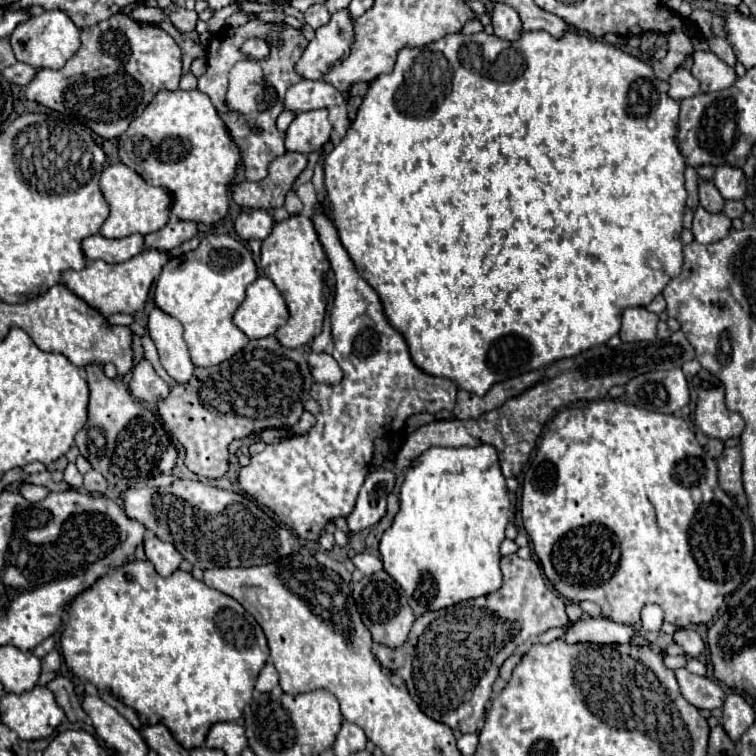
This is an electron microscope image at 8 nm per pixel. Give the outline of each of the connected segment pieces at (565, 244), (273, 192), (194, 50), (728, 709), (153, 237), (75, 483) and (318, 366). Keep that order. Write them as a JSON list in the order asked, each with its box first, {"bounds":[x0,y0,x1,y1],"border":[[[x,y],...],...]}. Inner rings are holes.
[{"bounds":[325,30,687,396],"border":[[[531,30],[531,32],[521,32],[521,36],[517,38],[517,42],[509,42],[503,38],[497,38],[495,34],[485,34],[485,32],[477,32],[471,36],[465,36],[461,32],[457,34],[447,34],[441,40],[421,46],[421,48],[401,48],[399,56],[397,56],[397,64],[393,68],[391,74],[381,74],[377,76],[357,114],[353,124],[349,126],[345,138],[325,156],[325,192],[327,192],[327,200],[331,202],[331,218],[339,230],[339,238],[345,246],[345,250],[349,252],[351,260],[355,262],[357,272],[361,274],[363,280],[367,280],[367,284],[379,294],[383,308],[385,308],[385,316],[389,318],[389,322],[405,336],[409,350],[411,350],[411,358],[413,362],[425,370],[431,376],[443,376],[453,380],[459,388],[473,392],[477,396],[483,396],[495,382],[503,382],[509,378],[515,378],[519,374],[531,372],[531,370],[539,370],[549,366],[555,360],[561,358],[571,358],[583,350],[589,350],[591,346],[599,346],[605,344],[611,336],[615,336],[619,332],[621,326],[621,314],[625,308],[631,306],[647,306],[657,294],[661,294],[661,290],[667,286],[667,282],[675,276],[679,276],[681,264],[683,264],[683,244],[681,244],[681,230],[683,230],[683,214],[685,214],[685,200],[687,200],[687,190],[685,190],[685,156],[681,154],[679,146],[677,146],[677,124],[679,124],[679,102],[675,102],[673,98],[669,98],[669,84],[655,78],[655,72],[651,68],[649,62],[631,56],[611,44],[605,44],[589,34],[583,32],[575,32],[575,30],[567,30],[561,38],[551,36],[549,32],[543,30]],[[649,258],[657,258],[659,264],[665,264],[665,268],[651,268],[649,266]]]},{"bounds":[229,152,307,210],"border":[[[287,152],[269,166],[267,178],[263,182],[233,182],[229,192],[233,200],[241,208],[261,208],[261,210],[275,210],[281,208],[285,202],[285,194],[291,190],[295,178],[307,166],[307,156],[297,152]]]},{"bounds":[157,20,205,74],"border":[[[161,20],[157,24],[159,28],[163,28],[167,34],[171,34],[171,38],[177,42],[177,46],[181,48],[183,52],[183,74],[189,72],[189,64],[195,60],[195,58],[203,58],[205,56],[205,48],[201,44],[195,44],[191,38],[183,36],[169,20]]]},{"bounds":[723,692,755,742],"border":[[[733,692],[725,698],[723,728],[733,742],[737,742],[741,738],[741,734],[753,724],[753,720],[755,720],[755,710],[743,696]]]},{"bounds":[145,222,197,252],"border":[[[167,222],[161,230],[145,236],[145,248],[169,252],[169,250],[177,248],[181,242],[193,238],[195,234],[197,234],[195,222]]]},{"bounds":[63,462,83,488],"border":[[[69,462],[63,474],[65,474],[65,482],[67,482],[69,486],[73,486],[73,488],[81,488],[81,484],[83,484],[83,476],[79,474],[75,462]]]},{"bounds":[309,352,343,384],"border":[[[311,352],[309,354],[309,368],[311,368],[313,378],[319,384],[339,384],[343,378],[343,372],[341,372],[339,364],[335,362],[335,358],[325,352],[321,352],[321,354]]]}]

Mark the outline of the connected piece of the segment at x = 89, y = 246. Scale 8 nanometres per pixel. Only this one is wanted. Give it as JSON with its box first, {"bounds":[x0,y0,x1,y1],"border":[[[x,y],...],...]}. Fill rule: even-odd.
{"bounds":[81,234,143,262],"border":[[[101,234],[87,236],[81,242],[81,250],[87,260],[103,260],[103,262],[125,262],[143,250],[143,236],[131,234],[127,238],[109,240]]]}

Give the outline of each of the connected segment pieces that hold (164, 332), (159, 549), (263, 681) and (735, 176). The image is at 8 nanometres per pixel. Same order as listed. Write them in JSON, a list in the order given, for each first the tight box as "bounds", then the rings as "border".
[{"bounds":[147,308,195,382],"border":[[[153,308],[149,312],[147,332],[157,346],[161,364],[167,374],[177,382],[189,382],[195,366],[189,358],[187,344],[183,340],[183,324],[177,318],[165,314],[163,310]]]},{"bounds":[145,534,183,576],"border":[[[149,534],[145,538],[145,556],[149,558],[149,562],[155,566],[155,570],[161,576],[173,574],[179,568],[181,560],[183,560],[183,556],[175,550],[173,544],[163,542],[163,540],[159,540],[153,534]]]},{"bounds":[255,662,279,692],"border":[[[267,662],[265,668],[261,670],[257,682],[255,682],[255,688],[259,692],[271,692],[275,686],[279,684],[279,676],[277,676],[277,670],[273,666],[273,662]]]},{"bounds":[713,166,747,200],"border":[[[719,166],[715,170],[713,184],[725,200],[741,200],[747,194],[747,182],[745,182],[745,174],[741,168]]]}]

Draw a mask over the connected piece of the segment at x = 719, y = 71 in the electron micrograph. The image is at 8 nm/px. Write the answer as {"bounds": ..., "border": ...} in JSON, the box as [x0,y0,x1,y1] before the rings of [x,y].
{"bounds":[693,50,737,92],"border":[[[711,50],[693,52],[693,76],[701,82],[703,92],[717,92],[731,86],[737,80],[737,74]]]}

